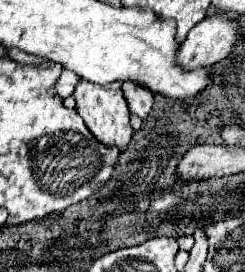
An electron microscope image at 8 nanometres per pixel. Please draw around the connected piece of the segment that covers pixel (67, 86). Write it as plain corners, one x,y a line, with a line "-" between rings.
62,69
62,75
58,77
58,81
56,81
56,85
54,85
54,89
56,89
56,93
64,99
64,97
70,97
72,93
74,93
74,87
76,87
76,83
78,83
78,75
76,73
70,73
68,69

